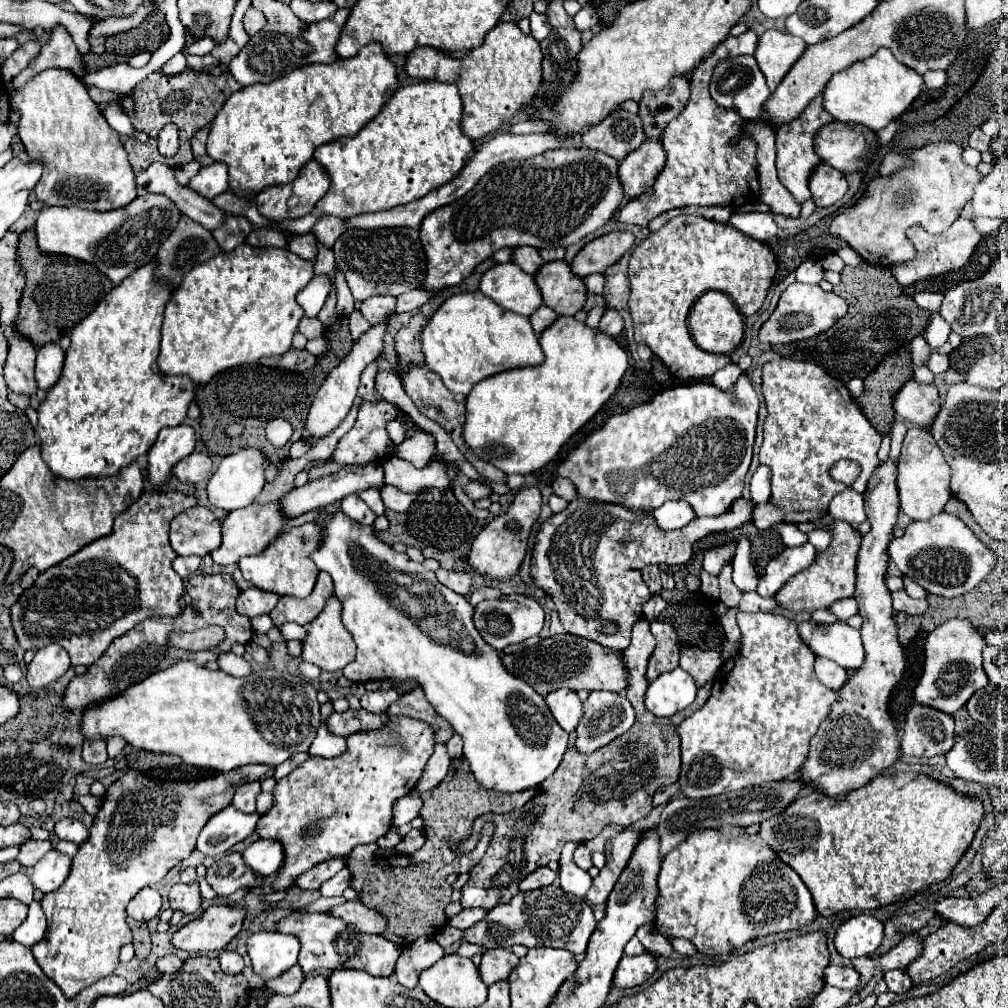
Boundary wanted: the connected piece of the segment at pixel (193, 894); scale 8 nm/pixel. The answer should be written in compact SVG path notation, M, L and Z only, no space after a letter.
M198 882L174 884L168 900L170 900L172 910L182 910L184 914L194 914L202 904L202 898L200 898L200 892L198 892Z

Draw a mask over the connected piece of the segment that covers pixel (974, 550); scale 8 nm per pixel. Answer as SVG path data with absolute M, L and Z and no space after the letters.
M940 512L926 522L910 522L904 530L904 536L890 542L890 558L904 576L914 578L930 594L944 598L954 598L970 592L996 566L996 554L986 548L960 518L948 512Z

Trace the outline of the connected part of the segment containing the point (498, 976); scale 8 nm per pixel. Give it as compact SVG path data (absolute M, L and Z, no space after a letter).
M496 948L496 950L486 950L482 954L482 962L480 962L480 976L484 980L486 986L492 986L494 982L506 980L510 976L510 972L516 968L518 964L518 956L508 948Z

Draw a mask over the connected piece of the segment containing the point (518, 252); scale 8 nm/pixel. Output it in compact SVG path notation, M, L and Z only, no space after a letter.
M520 246L520 248L514 248L512 250L512 262L516 266L520 266L524 272L528 274L534 274L542 264L544 260L540 258L538 250L532 248L532 246Z

